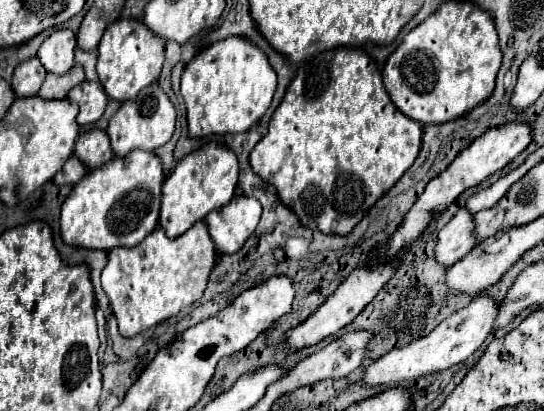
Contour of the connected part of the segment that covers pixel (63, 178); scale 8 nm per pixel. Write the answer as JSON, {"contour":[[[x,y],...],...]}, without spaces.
{"contour":[[[71,157],[69,159],[69,163],[65,163],[63,165],[63,169],[55,175],[55,183],[57,185],[75,185],[83,175],[87,173],[87,167],[85,167],[85,163],[81,163],[79,161],[79,157]]]}

